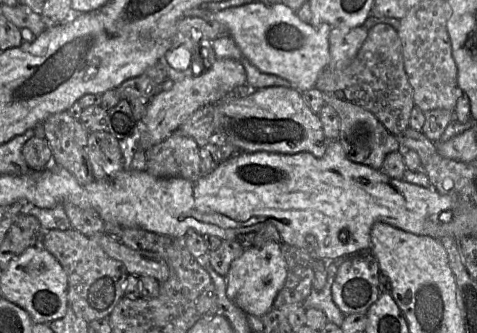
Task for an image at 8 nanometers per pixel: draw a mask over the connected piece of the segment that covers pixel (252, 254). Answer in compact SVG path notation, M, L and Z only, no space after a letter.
M268 242L262 247L246 248L243 254L232 262L225 277L226 293L229 299L247 315L262 316L272 308L286 278L287 264L280 243Z

